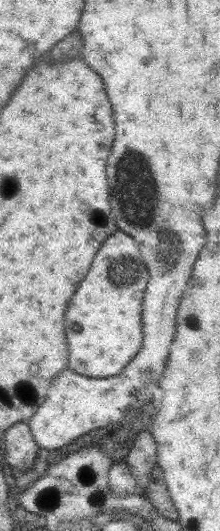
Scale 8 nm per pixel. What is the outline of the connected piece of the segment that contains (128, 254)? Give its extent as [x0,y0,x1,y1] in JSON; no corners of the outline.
[66,231,148,379]

